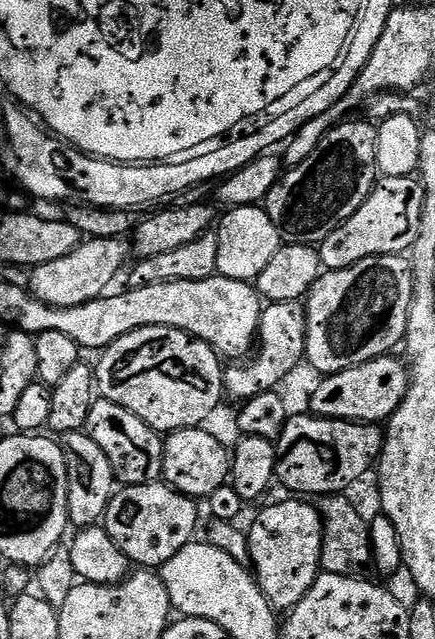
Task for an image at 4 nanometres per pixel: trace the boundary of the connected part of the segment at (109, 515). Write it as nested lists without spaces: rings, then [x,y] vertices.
[[[161,481],[134,487],[122,486],[107,505],[103,526],[111,541],[123,549],[130,564],[141,569],[160,569],[175,557],[175,553],[179,553],[179,549],[194,542],[197,507],[198,500]]]

